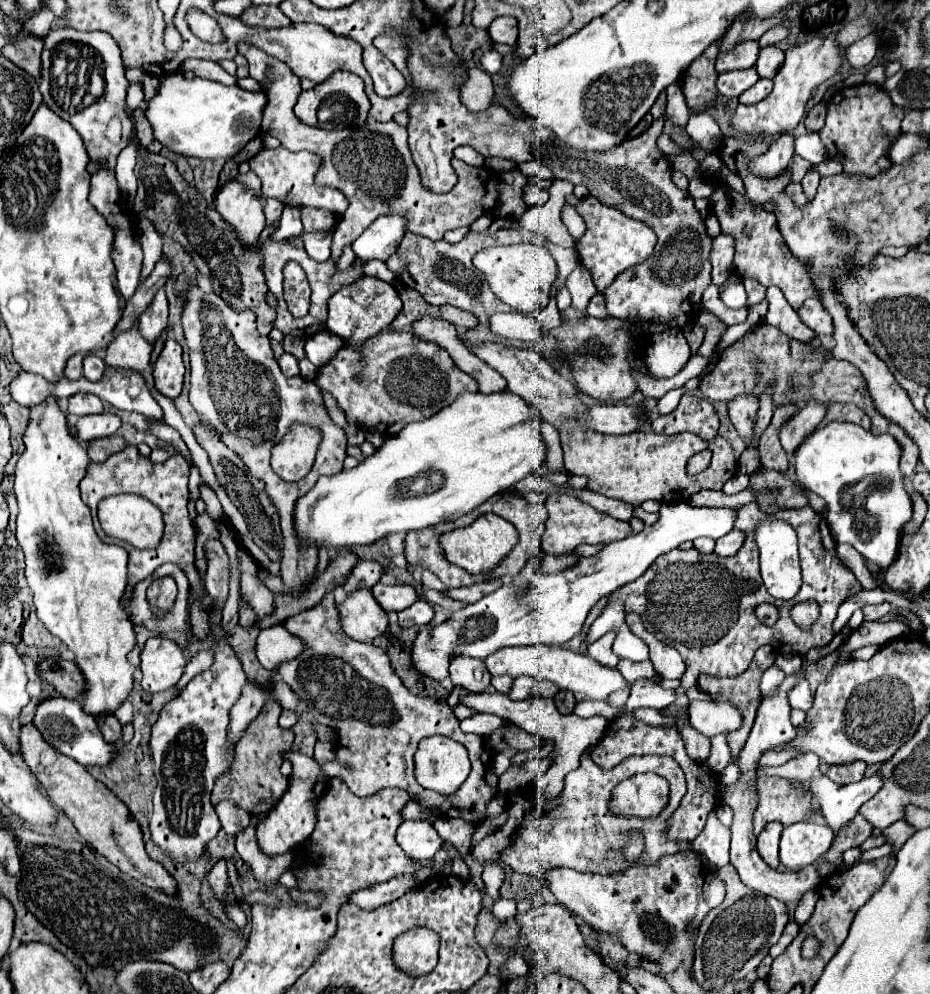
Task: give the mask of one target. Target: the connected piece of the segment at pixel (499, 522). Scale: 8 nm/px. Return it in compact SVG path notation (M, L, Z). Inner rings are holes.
M486 513L486 515L480 515L474 523L462 527L462 529L442 533L440 535L440 547L444 549L446 559L450 563L462 567L464 571L468 571L468 575L488 575L514 549L518 540L517 530L512 527L510 521L502 519L496 513Z

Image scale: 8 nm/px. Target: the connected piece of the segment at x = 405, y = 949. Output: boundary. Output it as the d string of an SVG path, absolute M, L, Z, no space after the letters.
M424 927L410 929L394 941L396 965L408 975L424 975L438 963L438 945L440 939L434 931Z

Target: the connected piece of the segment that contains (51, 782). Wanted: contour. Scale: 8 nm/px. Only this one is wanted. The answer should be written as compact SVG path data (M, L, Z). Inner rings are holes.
M28 723L20 733L20 755L30 771L42 783L46 795L54 805L58 805L74 823L80 837L94 847L94 851L106 857L112 865L116 865L122 873L140 881L150 889L158 889L164 895L178 895L176 879L154 859L148 857L142 841L142 831L138 821L132 817L130 809L100 781L96 781L80 763L52 749L34 727Z

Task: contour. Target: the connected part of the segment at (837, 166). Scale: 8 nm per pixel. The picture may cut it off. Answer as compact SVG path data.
M827 160L827 163L813 165L811 169L818 171L822 177L837 175L843 172L842 164L834 160Z

